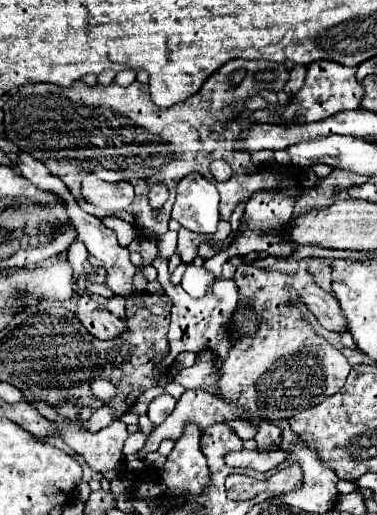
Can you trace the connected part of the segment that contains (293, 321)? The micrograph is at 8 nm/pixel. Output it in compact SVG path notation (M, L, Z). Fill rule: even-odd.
M250 264L236 268L234 282L238 288L238 304L254 310L258 332L252 336L240 336L228 352L228 358L220 364L224 370L220 386L226 400L216 398L214 394L204 394L202 390L186 390L164 424L152 430L138 456L158 450L164 438L176 440L184 422L196 422L196 426L204 430L218 422L236 420L236 414L260 414L268 420L288 420L292 414L316 406L324 398L340 392L348 378L350 364L338 348L328 344L306 322L298 308L300 298L288 280L288 274L276 270L262 270Z

